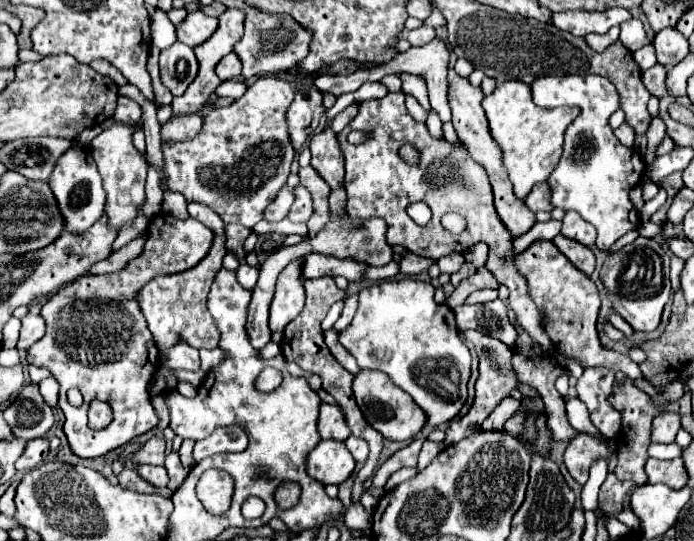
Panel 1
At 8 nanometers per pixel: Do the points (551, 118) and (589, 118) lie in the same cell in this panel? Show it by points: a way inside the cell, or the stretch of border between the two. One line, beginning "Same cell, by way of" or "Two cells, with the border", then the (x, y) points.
Two cells, with the border (531, 86), (532, 99), (538, 107), (558, 108), (570, 106), (579, 109), (579, 115), (570, 123), (563, 136), (563, 151), (557, 167), (550, 173)

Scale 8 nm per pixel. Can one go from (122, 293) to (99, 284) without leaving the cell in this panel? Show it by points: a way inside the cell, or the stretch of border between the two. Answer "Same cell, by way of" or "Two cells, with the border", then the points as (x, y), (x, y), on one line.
Same cell, by way of (111, 293)

